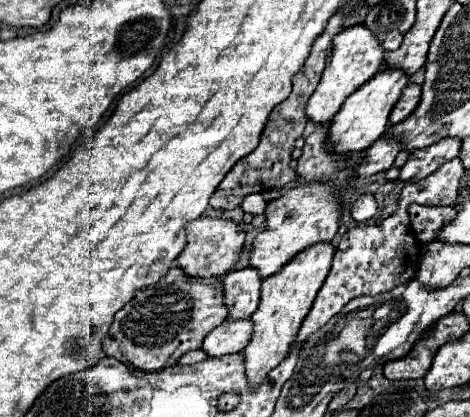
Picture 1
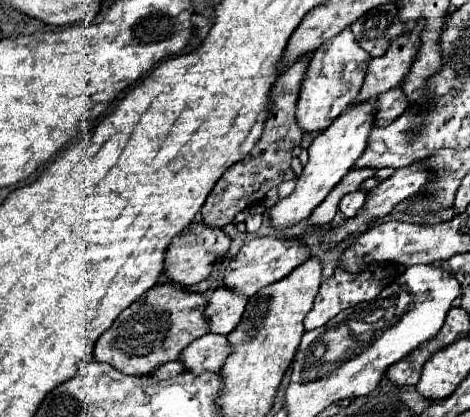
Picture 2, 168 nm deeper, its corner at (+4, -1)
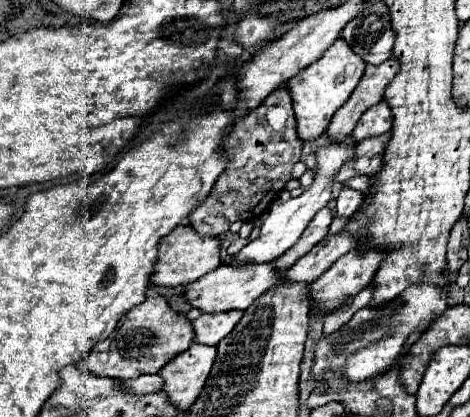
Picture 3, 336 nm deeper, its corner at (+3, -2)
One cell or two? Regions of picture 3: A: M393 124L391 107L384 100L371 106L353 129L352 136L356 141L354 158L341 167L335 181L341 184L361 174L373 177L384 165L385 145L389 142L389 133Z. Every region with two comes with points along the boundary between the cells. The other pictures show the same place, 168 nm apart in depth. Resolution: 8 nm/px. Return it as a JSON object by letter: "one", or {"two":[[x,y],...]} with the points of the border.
{"A":{"two":[[388,134],[381,133],[365,137],[356,143]]}}

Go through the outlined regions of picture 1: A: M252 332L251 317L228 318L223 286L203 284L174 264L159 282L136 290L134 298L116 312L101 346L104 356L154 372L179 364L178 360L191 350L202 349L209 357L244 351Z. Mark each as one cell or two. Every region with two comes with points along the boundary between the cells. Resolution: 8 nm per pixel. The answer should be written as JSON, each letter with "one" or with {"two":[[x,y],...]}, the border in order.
{"A":{"two":[[228,318],[216,325],[203,338],[201,348]]}}

